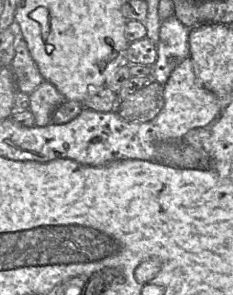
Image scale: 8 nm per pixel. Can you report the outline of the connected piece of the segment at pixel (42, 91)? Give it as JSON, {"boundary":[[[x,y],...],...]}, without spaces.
{"boundary":[[[43,81],[31,94],[29,109],[35,117],[36,126],[51,123],[55,110],[64,102],[64,95],[50,82]]]}

